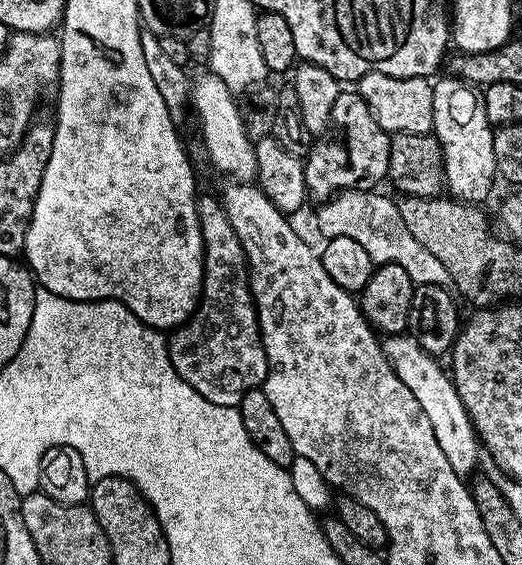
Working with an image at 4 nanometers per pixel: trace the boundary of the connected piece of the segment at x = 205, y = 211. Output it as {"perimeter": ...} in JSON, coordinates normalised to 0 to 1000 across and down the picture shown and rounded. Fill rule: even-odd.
{"perimeter":[[[383,347],[381,393],[389,418],[389,517],[381,542],[356,575],[326,584],[320,627],[347,671],[393,706],[418,717],[456,719],[479,688],[494,688],[511,669],[511,630],[496,598],[496,556],[481,527],[473,453],[439,395],[418,347]]]}

